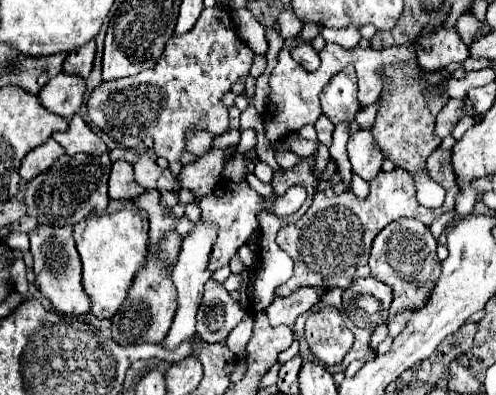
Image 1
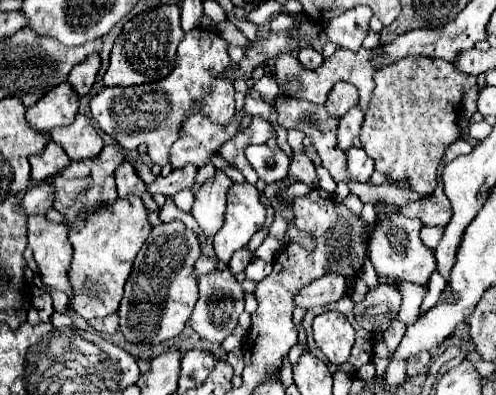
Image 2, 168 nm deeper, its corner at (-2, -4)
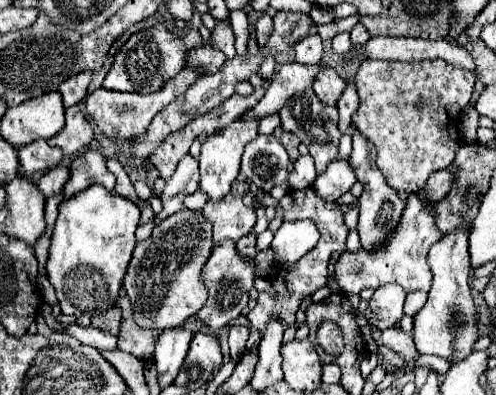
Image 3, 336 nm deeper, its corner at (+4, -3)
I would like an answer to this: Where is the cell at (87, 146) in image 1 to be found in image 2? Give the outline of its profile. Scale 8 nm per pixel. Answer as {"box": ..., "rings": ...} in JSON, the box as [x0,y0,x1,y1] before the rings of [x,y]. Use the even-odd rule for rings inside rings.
{"box":[50,114,104,160],"rings":[[[78,114],[70,126],[54,128],[50,132],[50,138],[66,150],[70,160],[94,158],[104,148],[100,134],[84,114]]]}

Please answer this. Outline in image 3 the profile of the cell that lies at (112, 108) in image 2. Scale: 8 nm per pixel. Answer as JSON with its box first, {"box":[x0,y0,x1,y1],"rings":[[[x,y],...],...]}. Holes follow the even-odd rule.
{"box":[86,65,202,141],"rings":[[[184,65],[184,69],[172,77],[170,81],[166,81],[166,85],[162,85],[162,89],[154,91],[154,93],[126,93],[126,91],[106,91],[104,87],[92,91],[86,97],[86,113],[90,115],[90,119],[100,127],[100,131],[112,139],[112,141],[134,141],[134,139],[142,139],[142,133],[146,133],[150,121],[154,119],[156,113],[160,113],[162,109],[166,109],[172,101],[176,101],[198,77],[202,75],[202,69],[192,67],[192,65]]]}

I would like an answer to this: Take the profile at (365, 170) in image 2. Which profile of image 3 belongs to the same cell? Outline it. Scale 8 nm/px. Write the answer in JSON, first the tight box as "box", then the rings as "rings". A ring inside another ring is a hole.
{"box":[312,159,356,201],"rings":[[[336,159],[330,163],[326,173],[316,177],[312,187],[318,191],[318,195],[322,195],[322,199],[338,201],[346,191],[352,189],[354,183],[356,175],[354,167],[350,165],[350,159]]]}

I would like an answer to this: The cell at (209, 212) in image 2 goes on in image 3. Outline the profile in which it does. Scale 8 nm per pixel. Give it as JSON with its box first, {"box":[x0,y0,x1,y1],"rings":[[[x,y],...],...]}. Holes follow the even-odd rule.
{"box":[200,119,258,201],"rings":[[[236,119],[230,127],[226,127],[222,133],[216,133],[208,137],[202,143],[200,153],[200,191],[208,195],[210,201],[220,201],[228,191],[232,181],[236,179],[240,171],[240,157],[244,153],[244,147],[248,141],[252,141],[258,135],[258,121],[240,121]]]}

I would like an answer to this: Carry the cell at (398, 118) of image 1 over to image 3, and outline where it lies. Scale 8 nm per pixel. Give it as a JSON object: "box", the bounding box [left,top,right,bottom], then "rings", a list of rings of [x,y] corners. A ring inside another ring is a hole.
{"box":[352,59,476,191],"rings":[[[442,59],[362,61],[356,71],[360,107],[352,125],[378,151],[376,165],[396,191],[420,191],[428,175],[448,167],[460,147],[458,117],[470,103],[476,75]]]}

